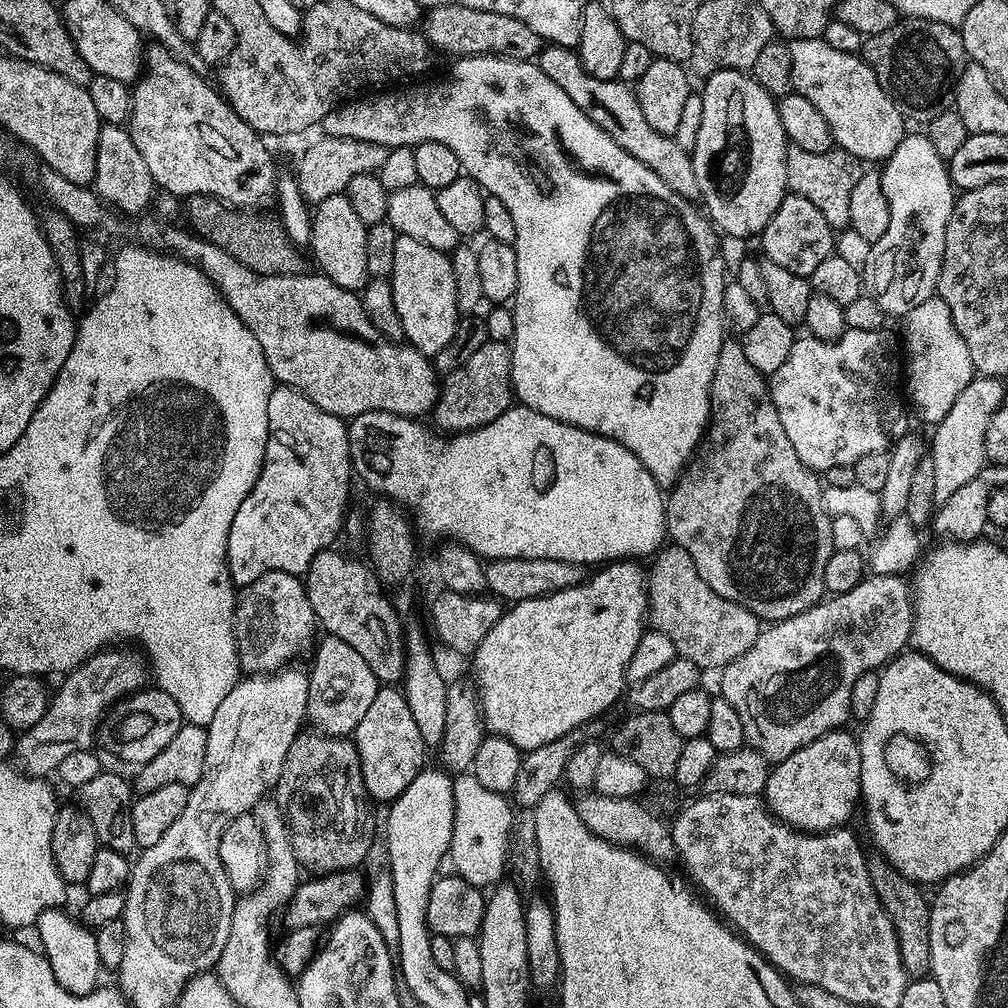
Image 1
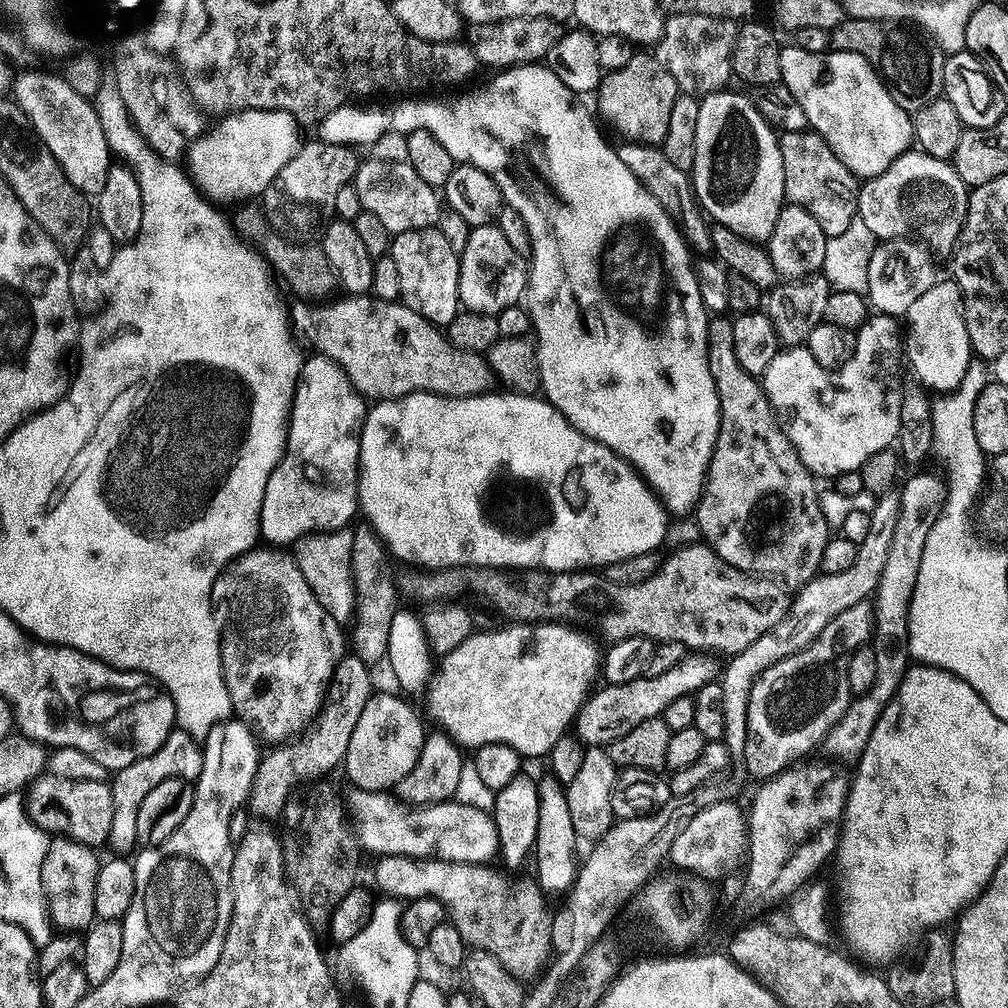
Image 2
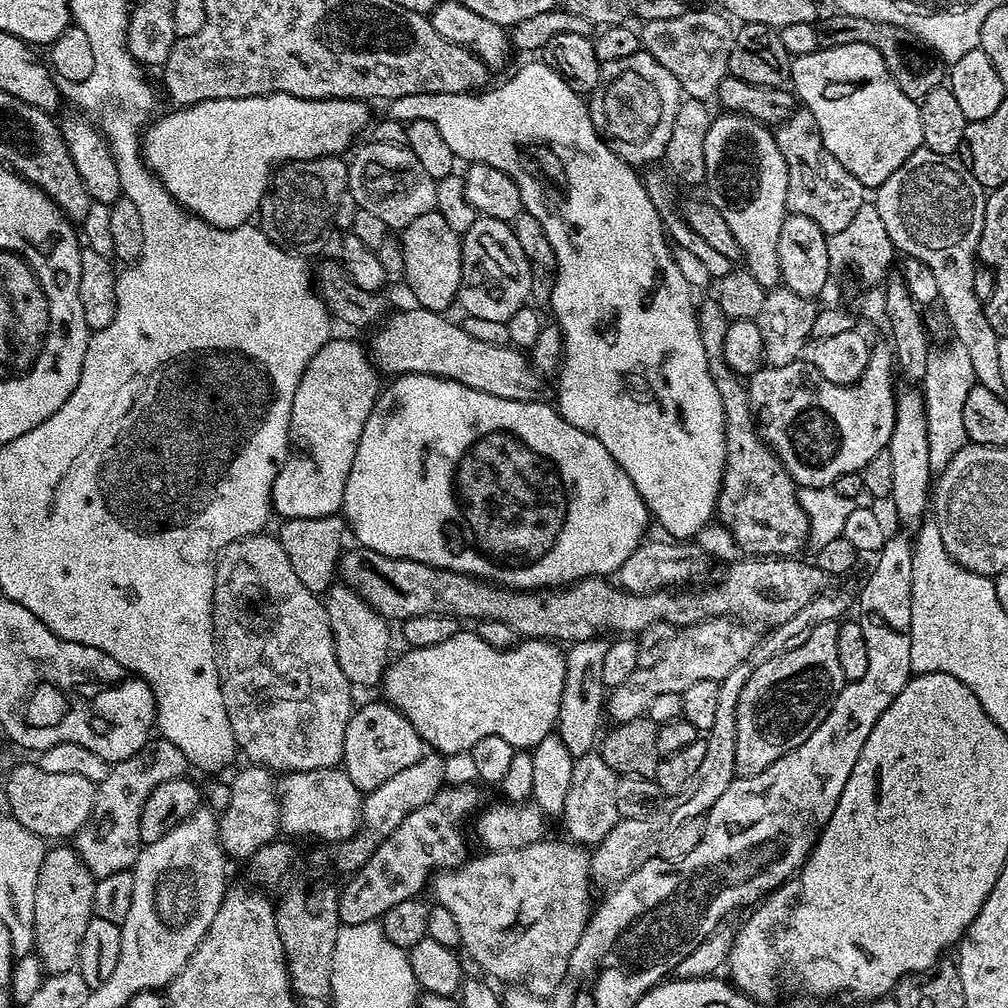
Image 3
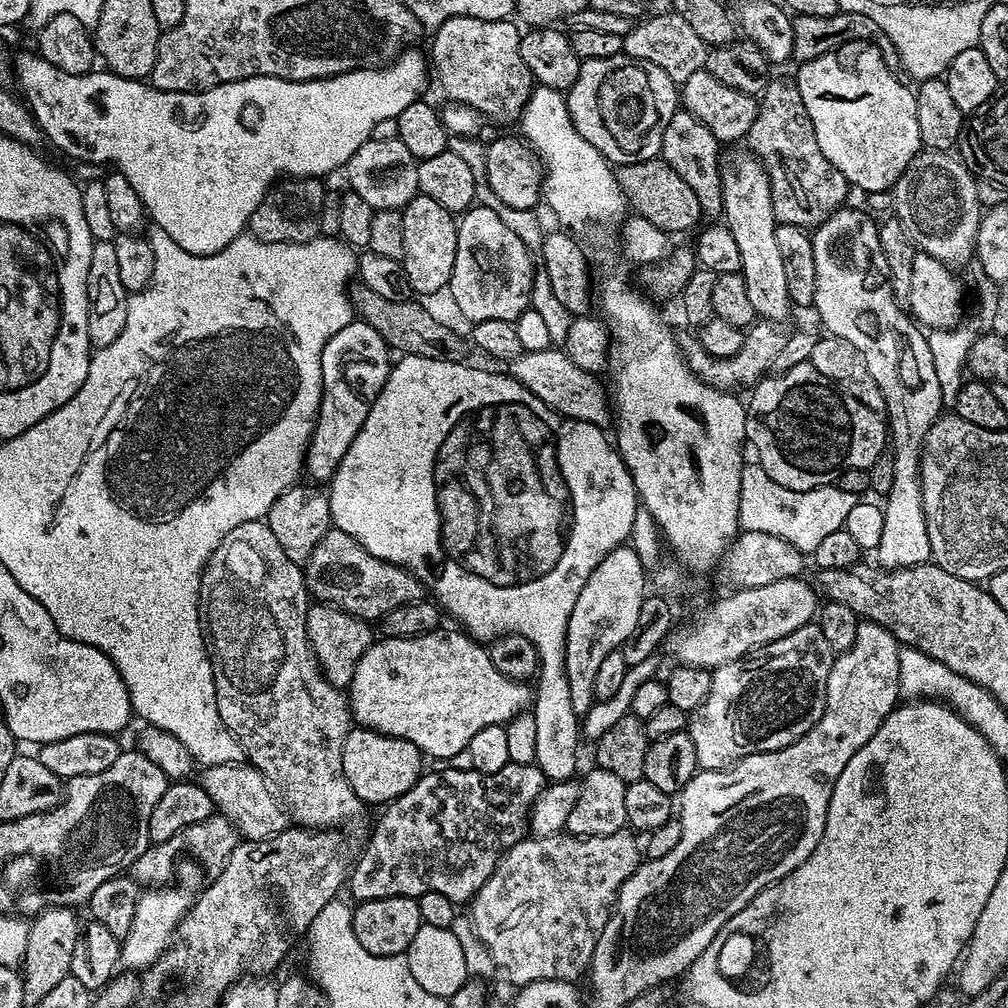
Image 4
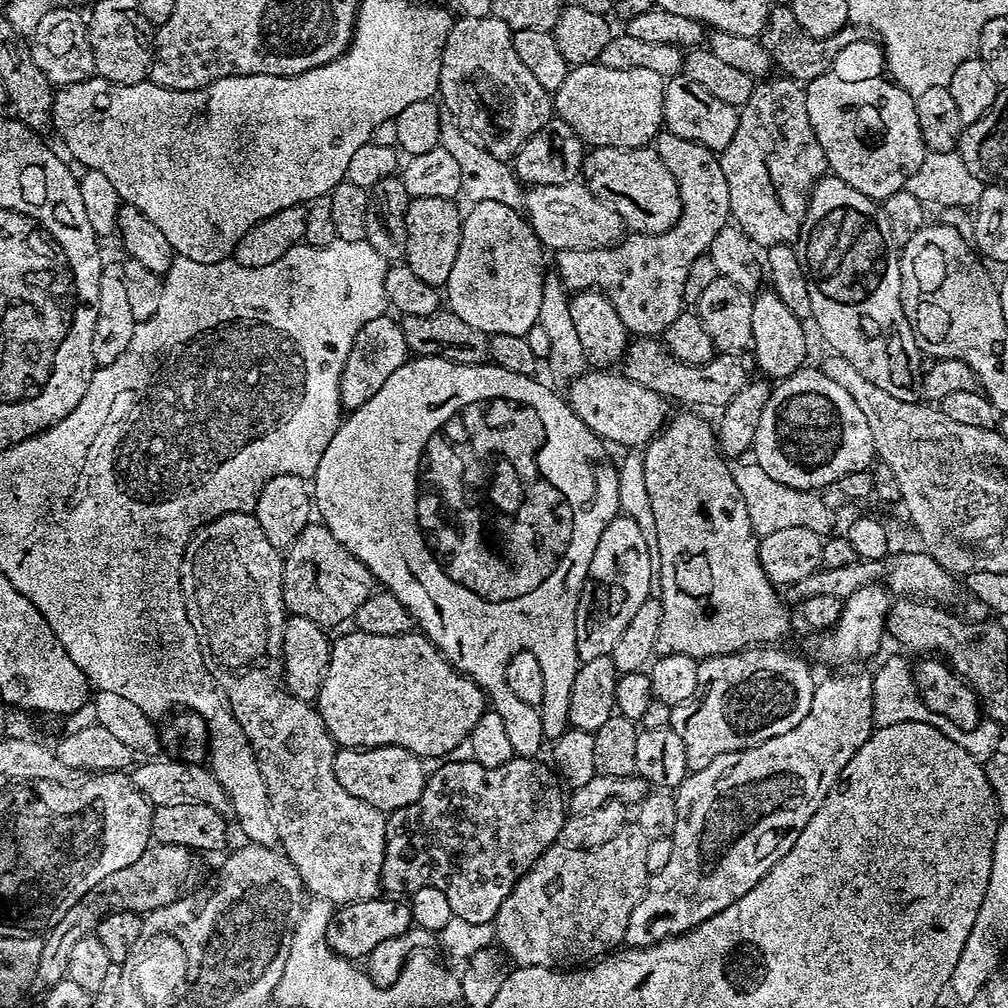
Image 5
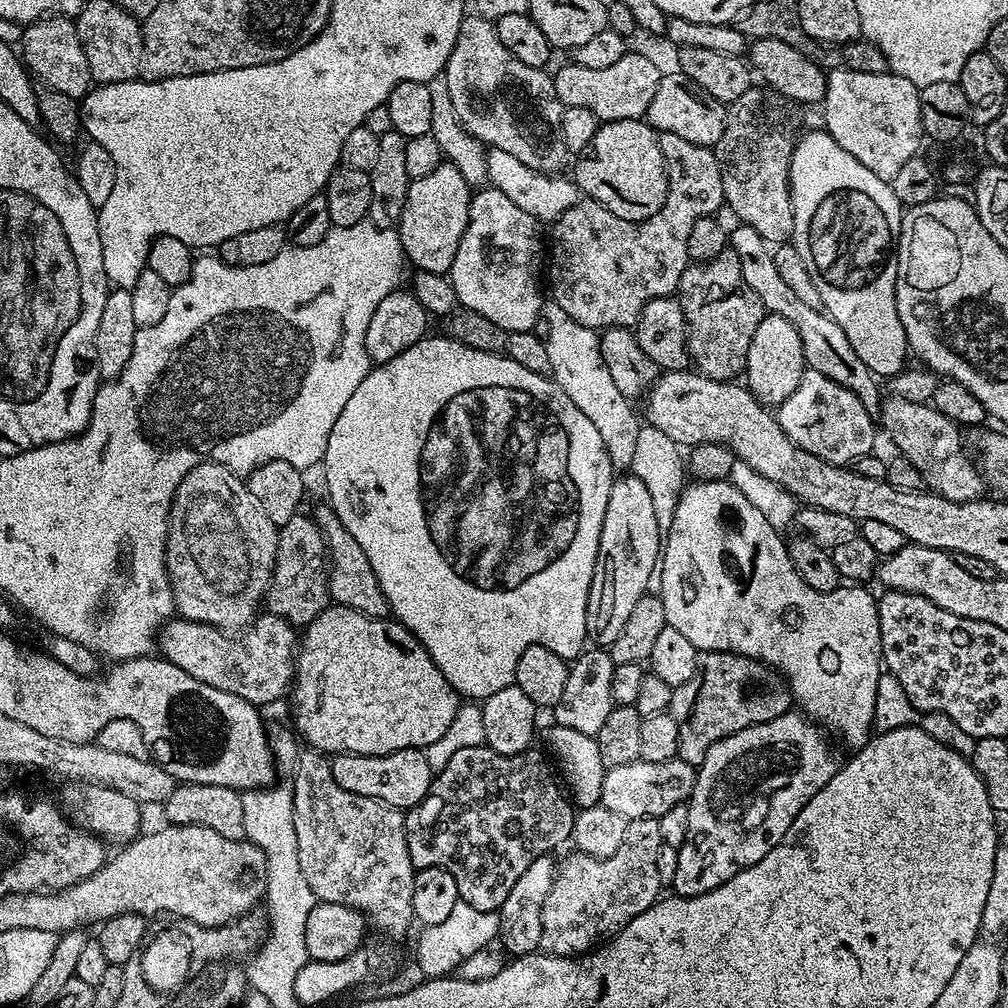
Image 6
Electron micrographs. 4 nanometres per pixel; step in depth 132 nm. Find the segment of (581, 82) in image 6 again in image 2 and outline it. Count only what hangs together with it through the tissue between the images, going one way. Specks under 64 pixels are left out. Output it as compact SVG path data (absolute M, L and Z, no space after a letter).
M633 55L629 64L617 72L607 73L600 81L598 97L601 114L624 135L625 141L660 146L670 126L670 110L674 110L678 89L674 78L659 60L648 56Z

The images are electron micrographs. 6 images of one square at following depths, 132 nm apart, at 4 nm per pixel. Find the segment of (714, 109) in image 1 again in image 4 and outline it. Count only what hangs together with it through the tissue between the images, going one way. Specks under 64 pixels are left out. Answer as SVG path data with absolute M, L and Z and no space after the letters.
M728 146L720 154L720 181L722 182L722 223L734 234L740 255L740 275L746 282L746 291L757 317L761 320L784 322L794 305L786 286L786 269L782 253L774 238L777 226L770 178L764 163L747 146Z

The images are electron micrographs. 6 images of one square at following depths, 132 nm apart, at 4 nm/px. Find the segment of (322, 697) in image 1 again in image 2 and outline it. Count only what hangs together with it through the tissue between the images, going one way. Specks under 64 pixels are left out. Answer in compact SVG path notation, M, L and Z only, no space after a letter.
M346 654L340 659L336 665L334 688L344 693L337 700L329 699L325 703L314 721L315 726L309 727L306 734L273 747L276 749L261 759L246 801L247 811L253 817L261 816L264 819L261 821L272 822L268 820L274 819L275 816L277 819L283 813L293 795L292 787L299 780L324 776L331 768L339 769L343 765L344 755L350 746L350 734L354 734L354 726L358 726L358 718L362 715L362 710L366 710L366 702L374 694L372 676L368 672L371 672L369 665L363 664L355 654Z

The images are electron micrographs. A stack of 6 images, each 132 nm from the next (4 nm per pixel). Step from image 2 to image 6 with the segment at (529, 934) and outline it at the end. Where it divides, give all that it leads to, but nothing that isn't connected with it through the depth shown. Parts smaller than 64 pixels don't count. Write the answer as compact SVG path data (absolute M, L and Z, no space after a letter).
M643 816L628 821L622 846L609 857L592 857L575 850L555 869L550 894L542 906L540 948L550 956L579 956L599 949L617 936L661 895L658 850L665 844L660 821Z

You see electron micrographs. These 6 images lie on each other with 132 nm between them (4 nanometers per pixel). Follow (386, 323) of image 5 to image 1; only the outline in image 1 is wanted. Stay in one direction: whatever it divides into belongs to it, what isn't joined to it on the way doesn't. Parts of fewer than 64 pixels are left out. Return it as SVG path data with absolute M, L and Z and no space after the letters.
M273 387L268 407L264 464L250 494L238 506L228 535L226 575L233 585L252 584L269 572L307 573L319 552L331 549L344 524L354 473L348 424L322 410L306 394Z

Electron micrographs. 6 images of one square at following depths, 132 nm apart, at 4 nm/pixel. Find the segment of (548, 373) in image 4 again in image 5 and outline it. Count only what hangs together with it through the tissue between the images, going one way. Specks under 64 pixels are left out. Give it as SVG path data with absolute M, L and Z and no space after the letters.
M585 370L567 386L566 399L573 410L597 436L626 446L644 446L669 419L669 401L650 384L621 374L616 370Z

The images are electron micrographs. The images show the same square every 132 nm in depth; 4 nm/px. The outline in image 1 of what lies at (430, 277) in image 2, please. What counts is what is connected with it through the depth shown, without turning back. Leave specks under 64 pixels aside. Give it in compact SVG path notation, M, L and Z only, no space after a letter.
M397 235L394 242L394 270L390 277L394 290L394 310L398 310L403 339L421 352L434 358L450 338L454 338L457 320L462 313L456 305L454 270L447 252L434 250L418 238Z

